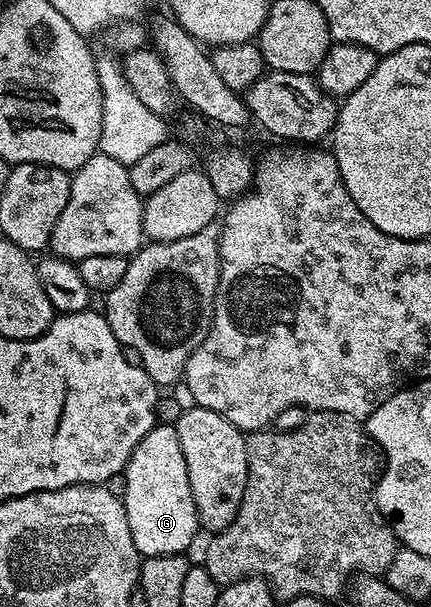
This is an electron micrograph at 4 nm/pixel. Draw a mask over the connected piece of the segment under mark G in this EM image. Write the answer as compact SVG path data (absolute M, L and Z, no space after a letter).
M153 425L142 443L134 447L134 455L130 455L122 474L123 481L126 519L130 523L130 535L134 535L134 547L141 558L187 554L202 526L194 507L190 475L186 475L186 459L182 456L182 443L178 443L175 425Z

